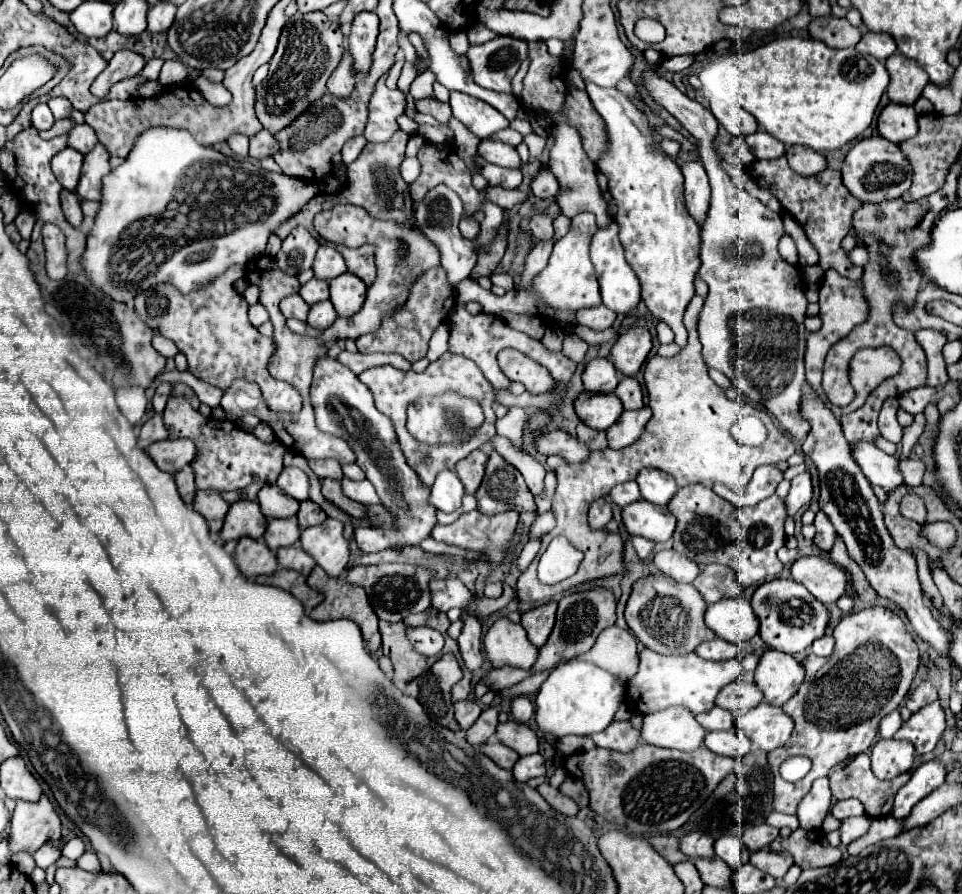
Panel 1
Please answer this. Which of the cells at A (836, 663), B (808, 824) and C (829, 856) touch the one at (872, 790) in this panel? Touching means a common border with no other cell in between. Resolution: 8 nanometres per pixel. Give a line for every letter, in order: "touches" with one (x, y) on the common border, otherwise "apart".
A: touches (855, 754)
B: touches (830, 789)
C: apart

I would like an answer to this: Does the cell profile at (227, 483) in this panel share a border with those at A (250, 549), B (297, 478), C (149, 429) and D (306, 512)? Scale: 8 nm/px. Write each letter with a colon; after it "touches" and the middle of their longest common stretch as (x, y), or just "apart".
A: apart
B: touches (278, 475)
C: touches (165, 426)
D: apart

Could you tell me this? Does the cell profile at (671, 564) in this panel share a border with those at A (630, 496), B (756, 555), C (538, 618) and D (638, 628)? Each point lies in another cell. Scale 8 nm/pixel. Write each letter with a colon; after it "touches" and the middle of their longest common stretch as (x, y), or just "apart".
A: apart
B: touches (684, 555)
C: apart
D: touches (673, 578)

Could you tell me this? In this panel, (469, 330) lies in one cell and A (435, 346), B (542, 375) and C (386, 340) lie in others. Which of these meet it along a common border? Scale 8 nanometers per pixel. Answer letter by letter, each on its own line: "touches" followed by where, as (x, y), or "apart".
A: touches (448, 339)
B: touches (528, 356)
C: touches (450, 312)

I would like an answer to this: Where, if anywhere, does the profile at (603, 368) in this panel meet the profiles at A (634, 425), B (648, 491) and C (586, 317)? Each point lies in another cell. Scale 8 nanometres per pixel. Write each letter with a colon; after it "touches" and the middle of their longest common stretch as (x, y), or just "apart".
A: apart
B: apart
C: apart

